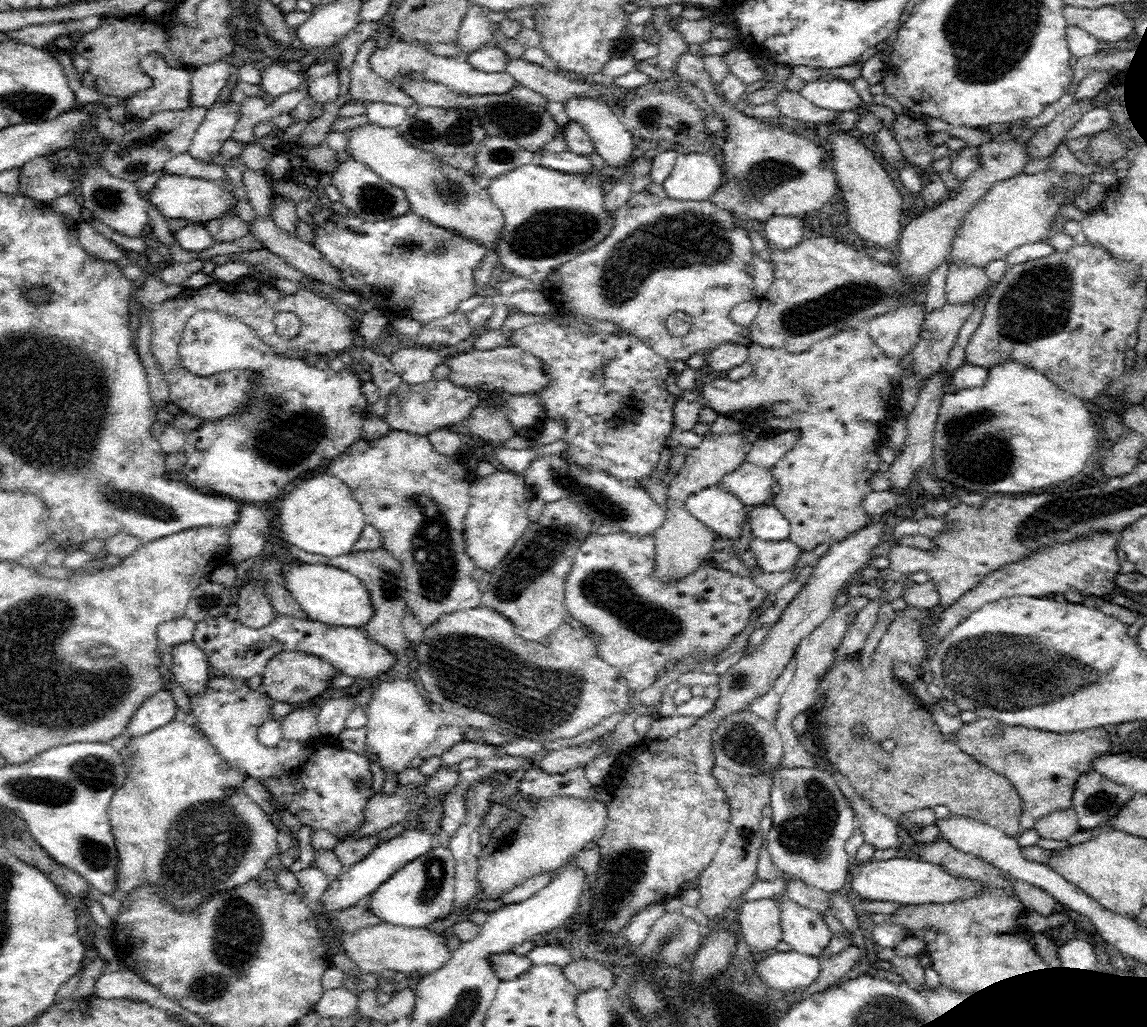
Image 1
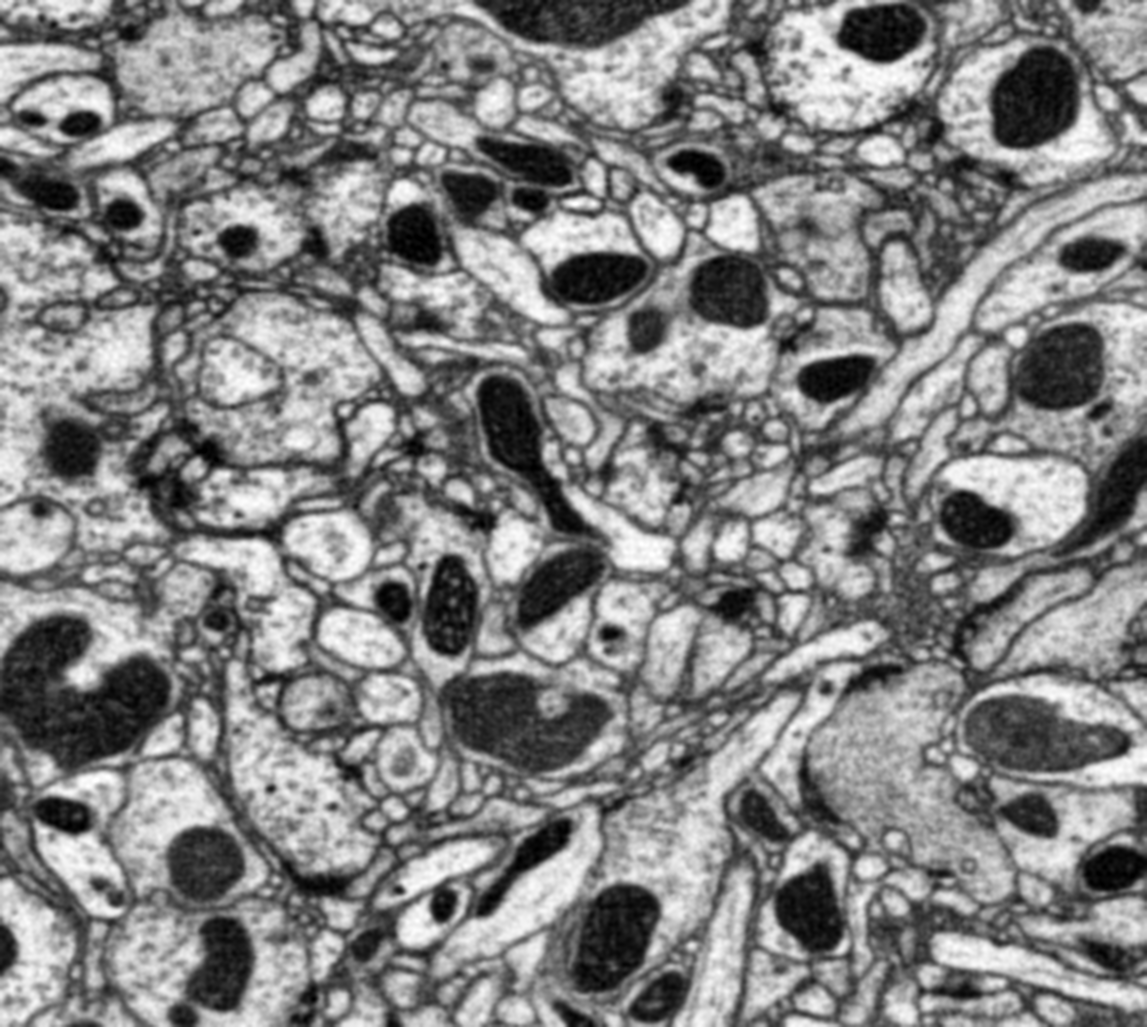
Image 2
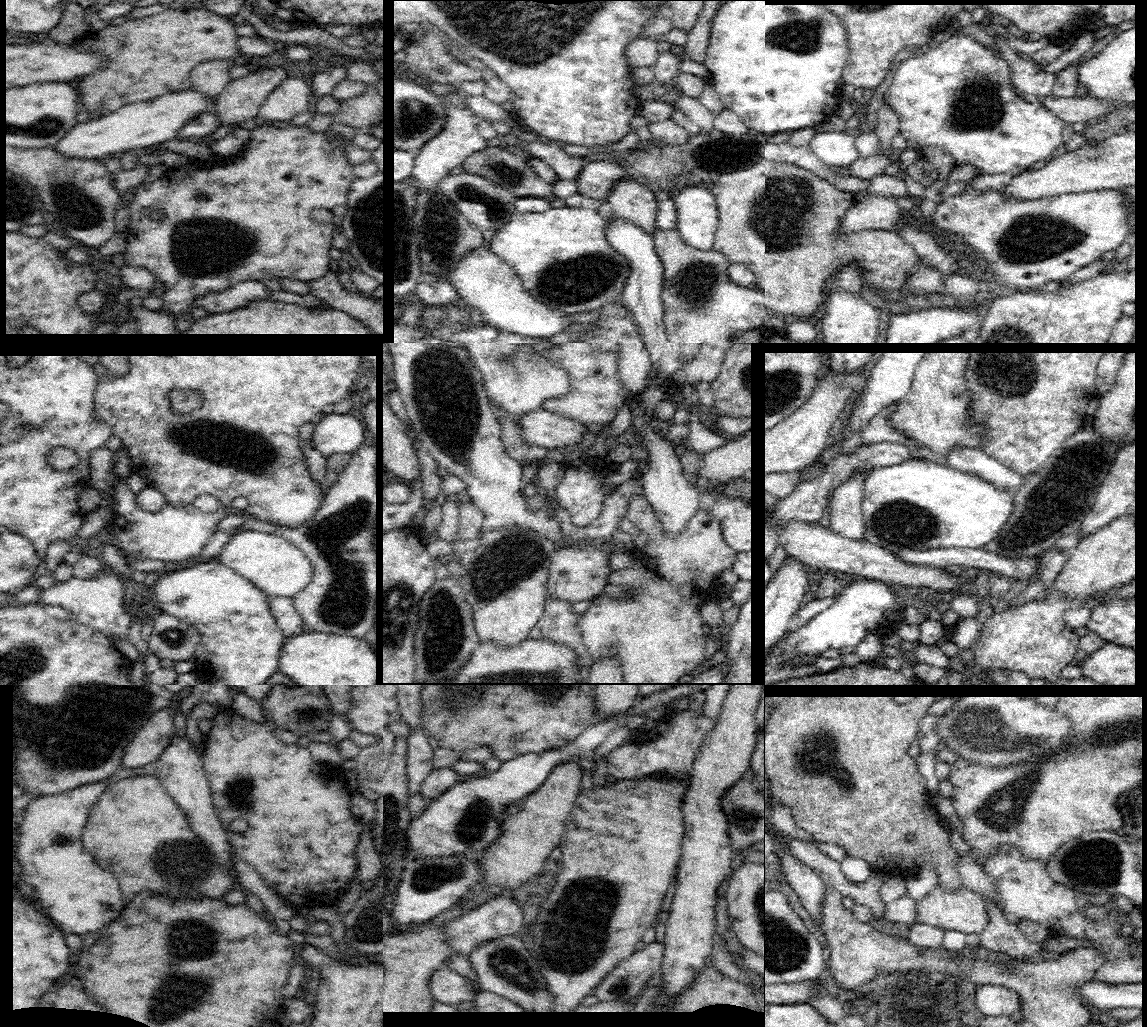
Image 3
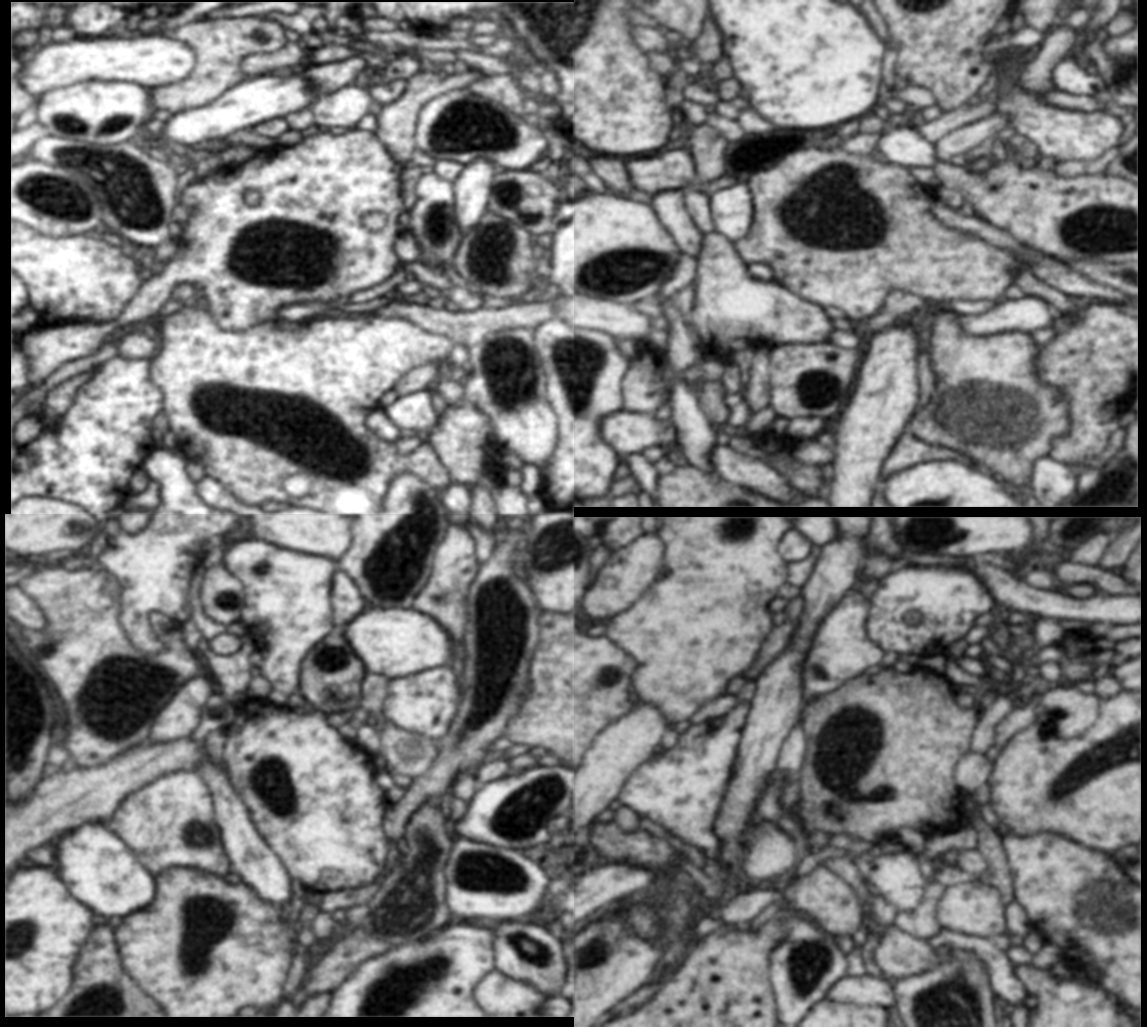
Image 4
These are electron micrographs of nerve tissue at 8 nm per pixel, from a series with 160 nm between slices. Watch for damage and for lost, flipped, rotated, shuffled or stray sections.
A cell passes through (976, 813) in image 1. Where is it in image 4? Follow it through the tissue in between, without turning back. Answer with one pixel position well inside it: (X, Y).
(881, 755)

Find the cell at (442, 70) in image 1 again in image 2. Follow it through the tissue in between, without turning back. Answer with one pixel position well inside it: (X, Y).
(546, 130)

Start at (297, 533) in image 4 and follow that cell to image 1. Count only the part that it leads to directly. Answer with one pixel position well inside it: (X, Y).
(322, 516)

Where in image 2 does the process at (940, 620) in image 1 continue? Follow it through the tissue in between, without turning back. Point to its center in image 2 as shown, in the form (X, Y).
(1093, 633)

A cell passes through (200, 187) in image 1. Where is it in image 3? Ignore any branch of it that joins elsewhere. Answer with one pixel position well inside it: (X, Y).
(209, 226)

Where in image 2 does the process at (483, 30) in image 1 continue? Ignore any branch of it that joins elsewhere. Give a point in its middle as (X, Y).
(494, 107)

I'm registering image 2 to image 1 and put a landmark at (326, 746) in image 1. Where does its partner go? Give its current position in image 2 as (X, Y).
(331, 780)

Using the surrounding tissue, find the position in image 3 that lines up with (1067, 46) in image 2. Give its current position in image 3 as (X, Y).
(1001, 39)

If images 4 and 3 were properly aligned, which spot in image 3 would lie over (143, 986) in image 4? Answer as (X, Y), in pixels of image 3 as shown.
(122, 1007)

